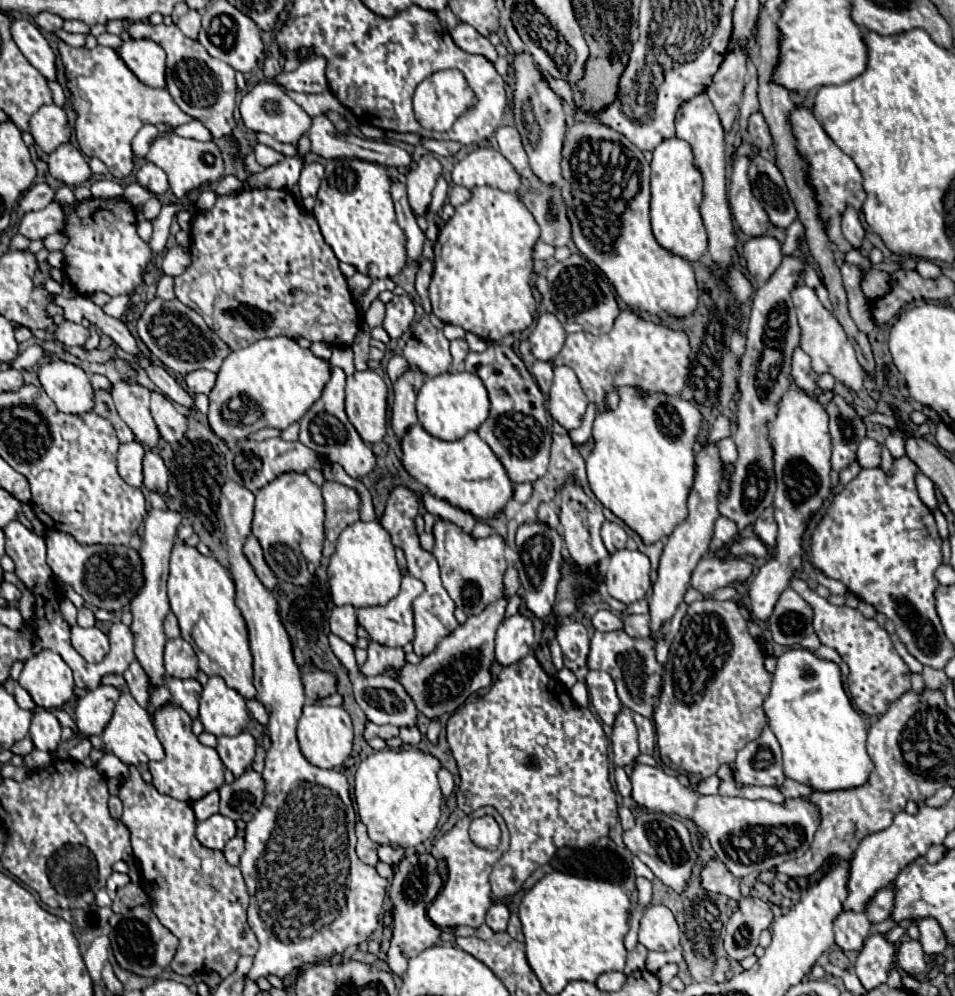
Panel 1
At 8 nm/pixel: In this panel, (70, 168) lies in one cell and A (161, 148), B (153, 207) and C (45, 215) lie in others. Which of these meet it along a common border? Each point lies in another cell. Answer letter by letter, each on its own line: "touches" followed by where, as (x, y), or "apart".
A: apart
B: apart
C: apart

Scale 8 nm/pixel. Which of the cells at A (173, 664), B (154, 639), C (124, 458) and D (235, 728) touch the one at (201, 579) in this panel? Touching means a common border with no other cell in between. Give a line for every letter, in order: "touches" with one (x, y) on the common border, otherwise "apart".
A: touches (193, 649)
B: touches (168, 577)
C: apart
D: touches (229, 686)

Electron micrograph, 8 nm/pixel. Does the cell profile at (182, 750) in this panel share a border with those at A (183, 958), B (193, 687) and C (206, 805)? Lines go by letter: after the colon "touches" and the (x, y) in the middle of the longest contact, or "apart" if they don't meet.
A: touches (170, 795)
B: touches (182, 709)
C: touches (204, 795)

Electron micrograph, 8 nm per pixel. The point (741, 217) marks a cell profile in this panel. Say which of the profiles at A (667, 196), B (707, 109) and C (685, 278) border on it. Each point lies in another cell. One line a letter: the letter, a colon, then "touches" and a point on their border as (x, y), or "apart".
A: apart
B: touches (730, 208)
C: apart

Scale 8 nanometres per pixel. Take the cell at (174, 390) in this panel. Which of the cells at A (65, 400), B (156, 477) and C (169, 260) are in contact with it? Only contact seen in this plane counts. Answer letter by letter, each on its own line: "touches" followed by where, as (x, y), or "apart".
A: apart
B: apart
C: apart

